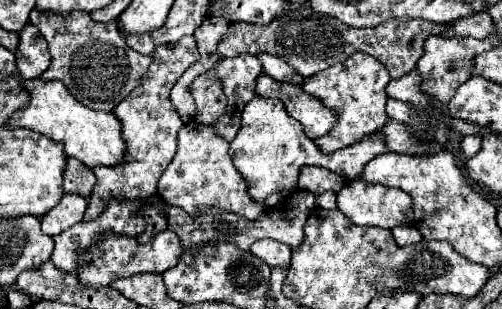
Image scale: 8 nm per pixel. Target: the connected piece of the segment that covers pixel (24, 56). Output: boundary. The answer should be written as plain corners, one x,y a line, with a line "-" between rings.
26,24
20,32
20,46
16,50
16,68
18,74
26,80
38,78
50,64
50,54
46,48
44,36
32,26

